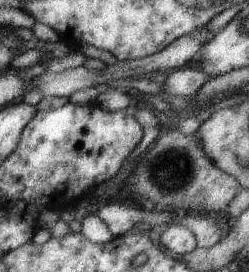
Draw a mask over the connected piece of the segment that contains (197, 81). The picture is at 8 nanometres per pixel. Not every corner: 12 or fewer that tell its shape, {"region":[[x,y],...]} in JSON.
{"region":[[199,67],[172,71],[163,90],[174,97],[192,97],[212,79]]}

